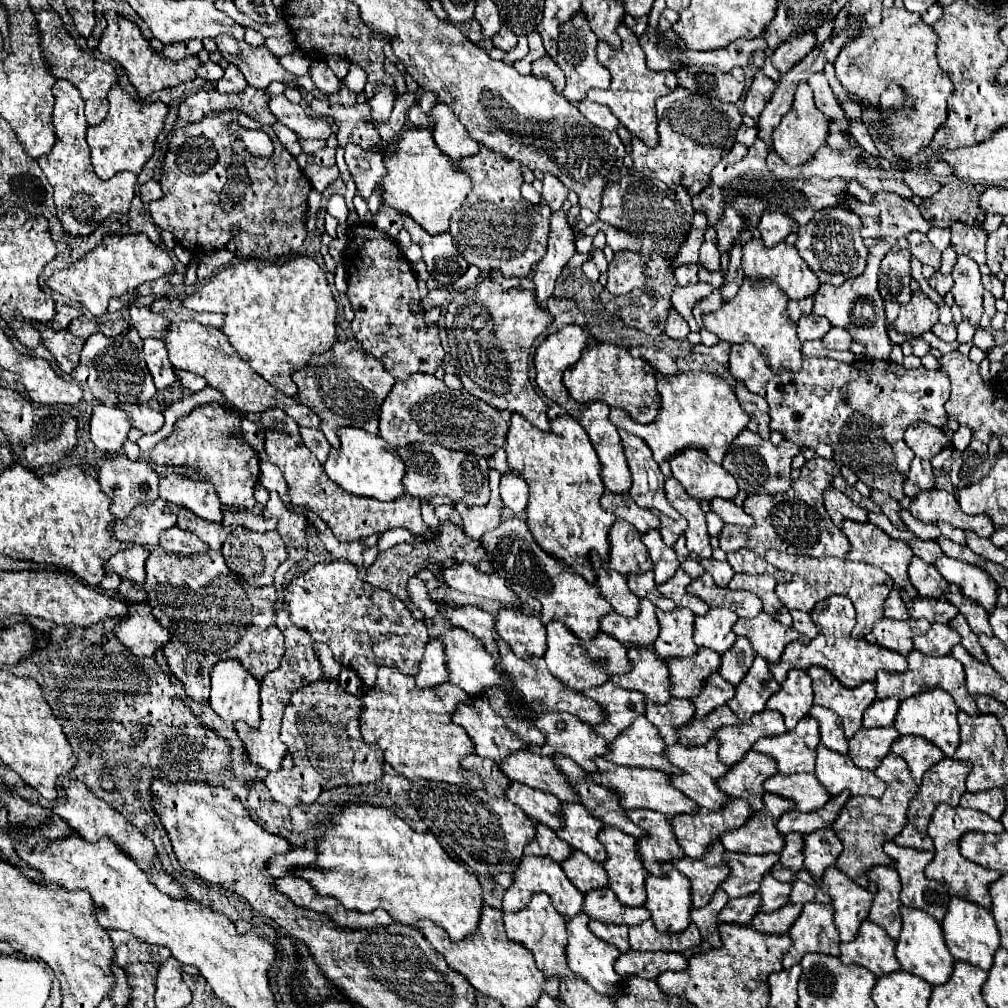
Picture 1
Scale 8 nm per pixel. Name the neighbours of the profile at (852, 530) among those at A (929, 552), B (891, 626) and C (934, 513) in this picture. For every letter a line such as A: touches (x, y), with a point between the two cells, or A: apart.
A: touches (910, 547)
B: apart
C: apart

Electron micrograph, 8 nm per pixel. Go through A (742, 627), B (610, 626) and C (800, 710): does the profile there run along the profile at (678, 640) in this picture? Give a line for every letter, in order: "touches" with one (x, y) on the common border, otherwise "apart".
A: apart
B: touches (659, 628)
C: apart

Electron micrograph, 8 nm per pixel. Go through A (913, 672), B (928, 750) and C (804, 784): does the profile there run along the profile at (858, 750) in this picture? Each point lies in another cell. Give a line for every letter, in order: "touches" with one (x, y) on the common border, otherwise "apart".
A: apart
B: touches (894, 741)
C: apart

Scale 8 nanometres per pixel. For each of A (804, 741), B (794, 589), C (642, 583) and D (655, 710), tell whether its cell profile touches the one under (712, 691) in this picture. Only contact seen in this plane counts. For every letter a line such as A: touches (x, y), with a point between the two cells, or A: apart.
A: apart
B: apart
C: apart
D: touches (694, 709)

